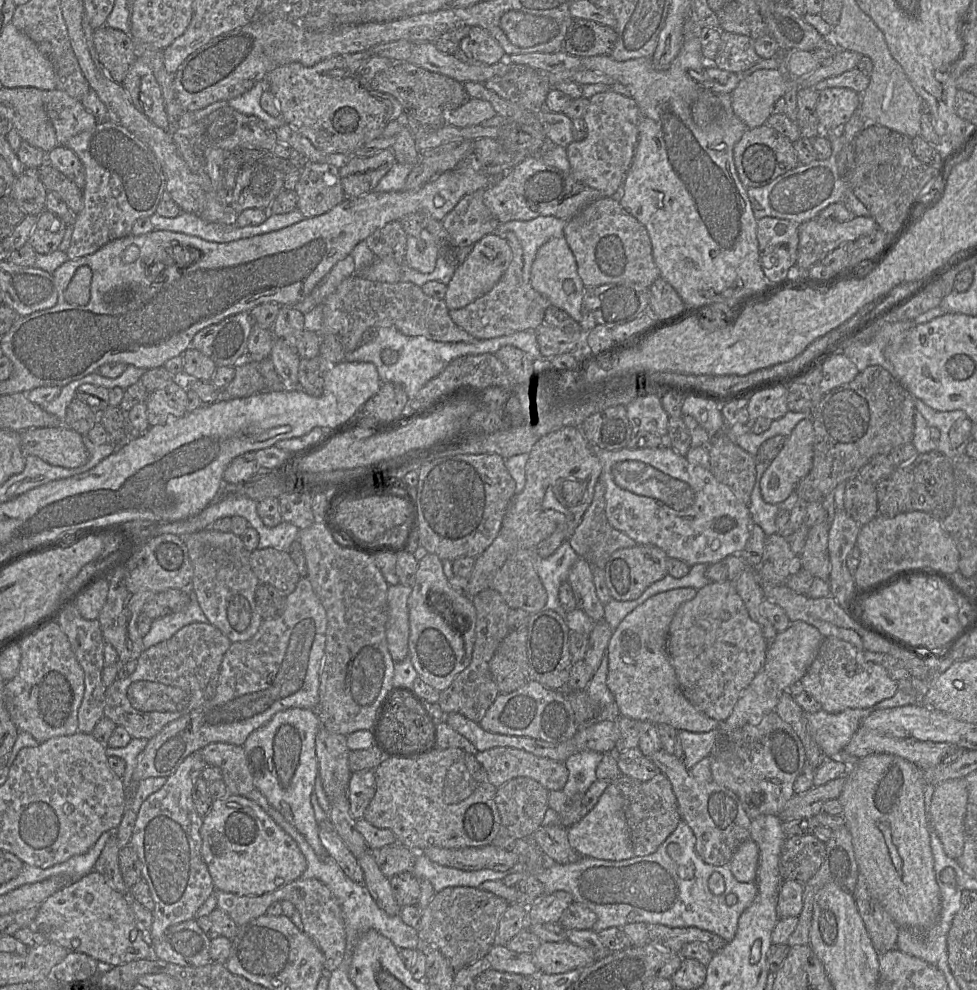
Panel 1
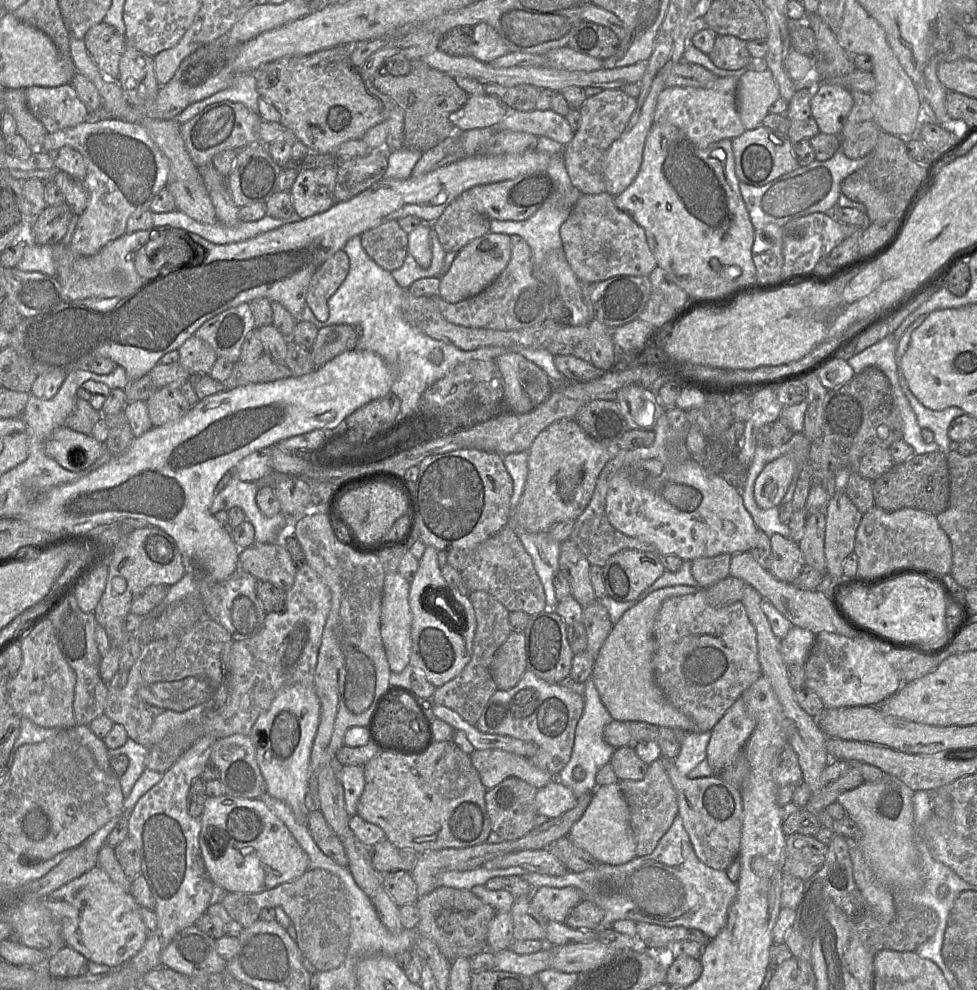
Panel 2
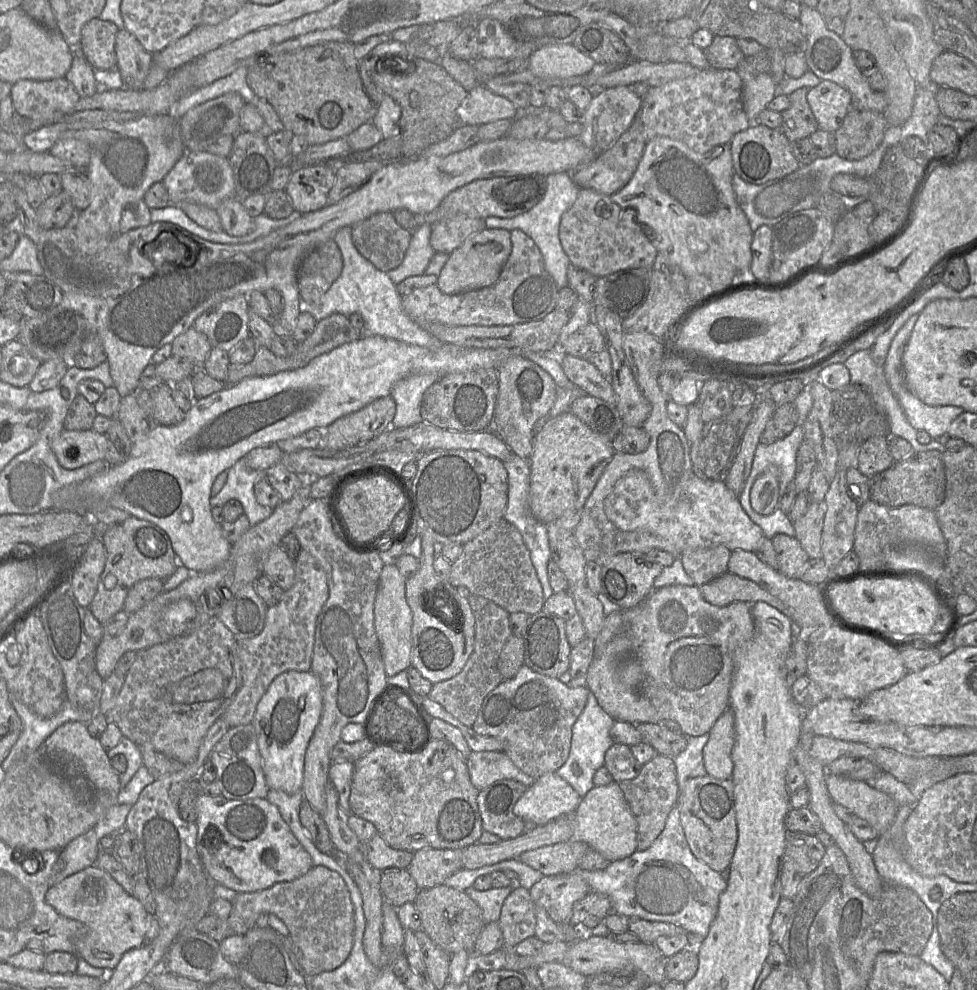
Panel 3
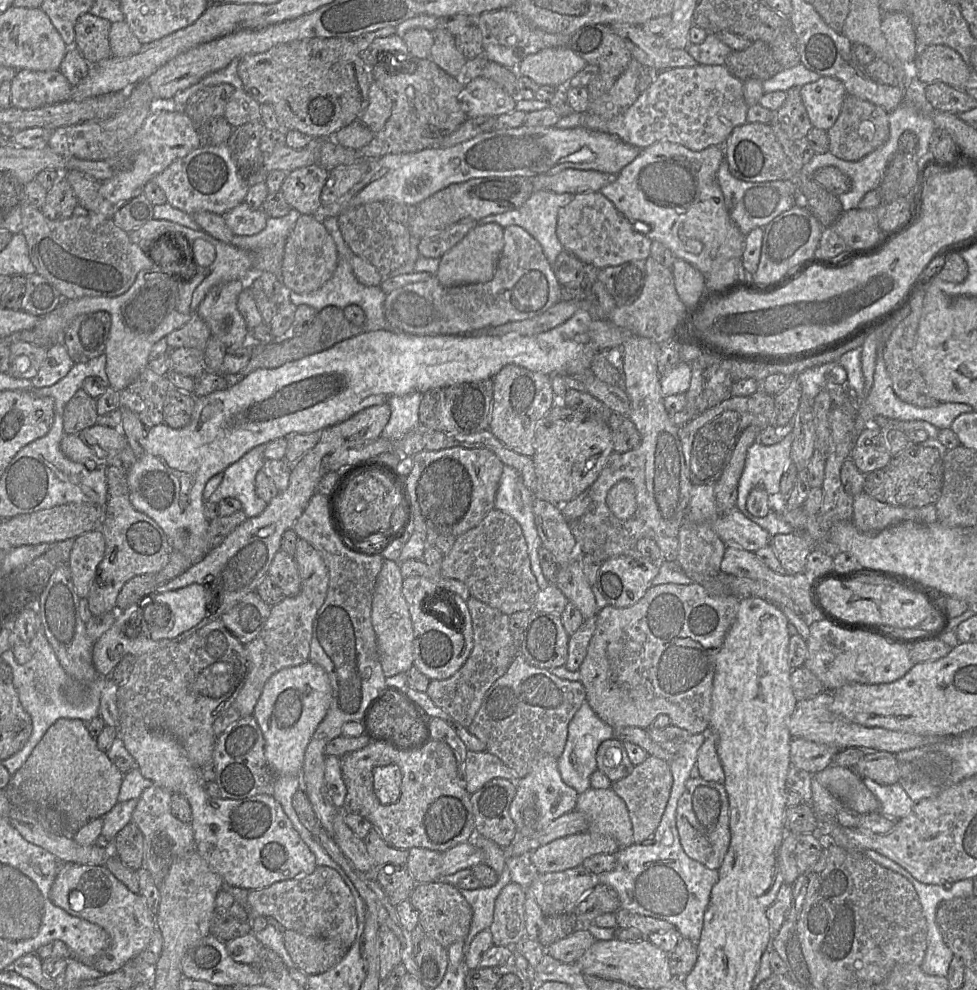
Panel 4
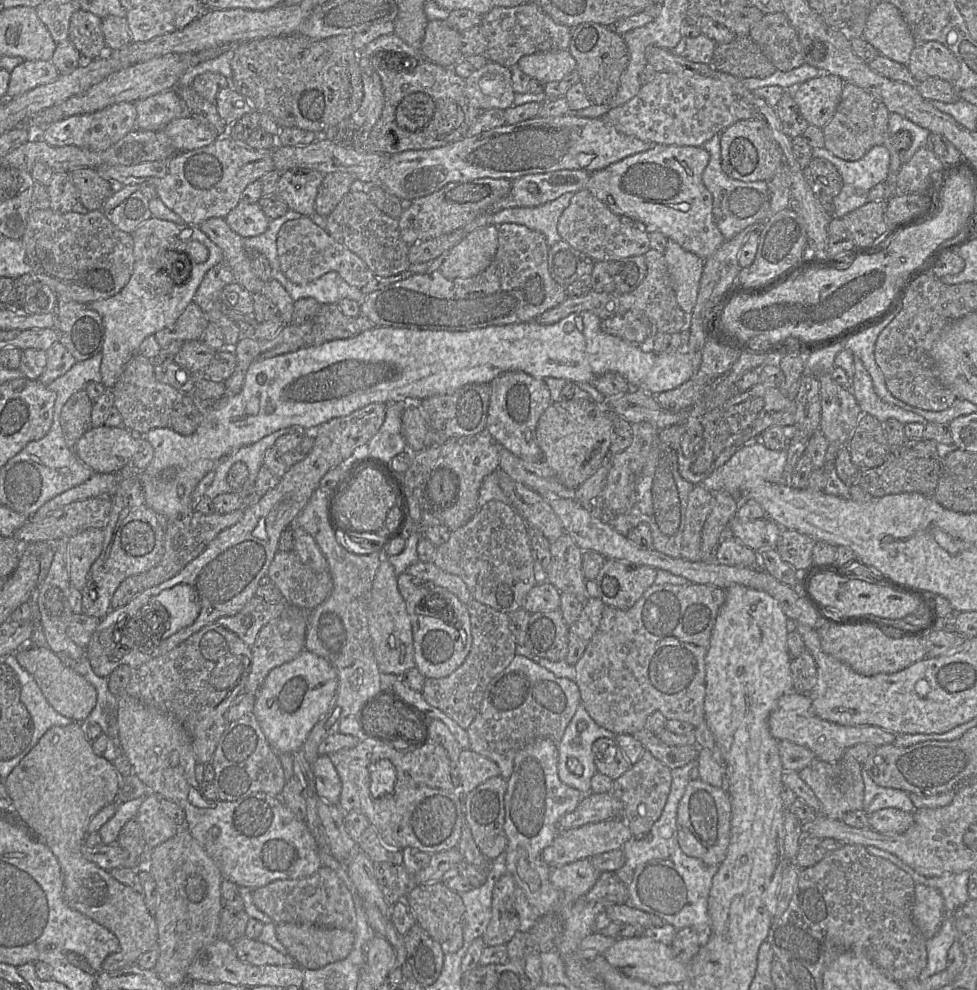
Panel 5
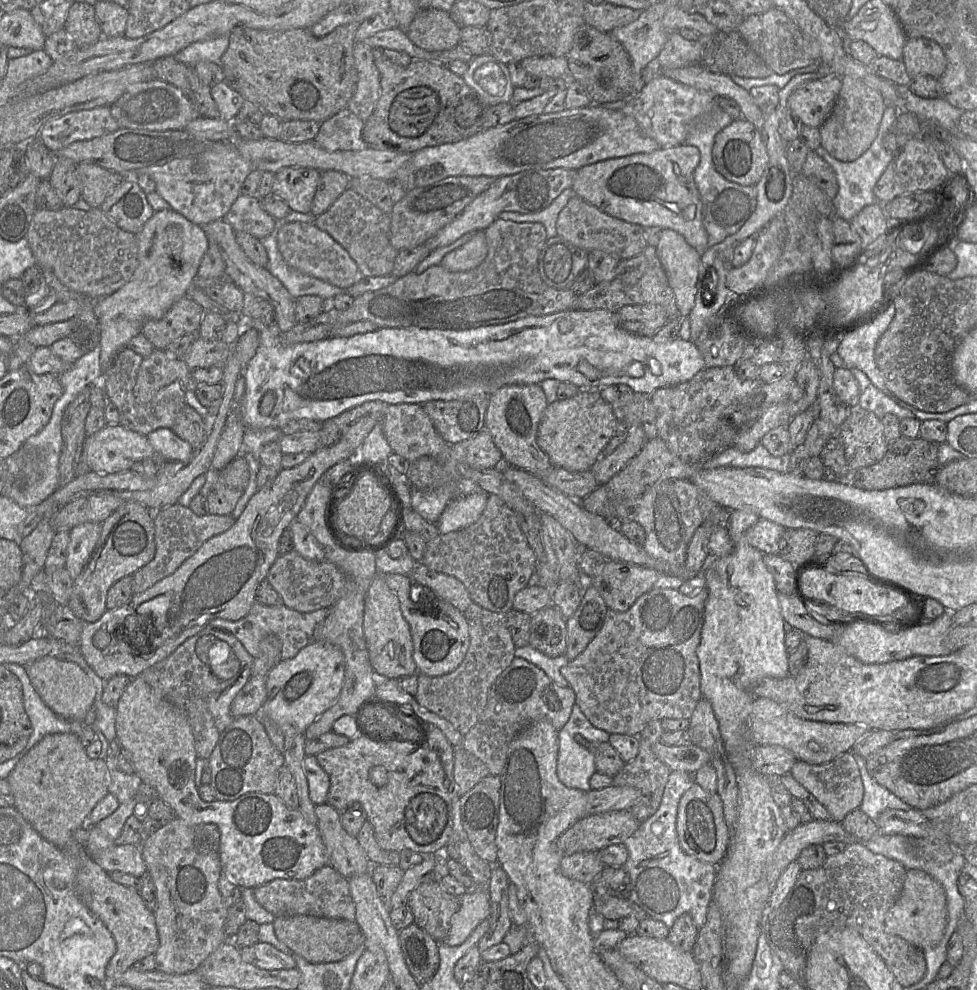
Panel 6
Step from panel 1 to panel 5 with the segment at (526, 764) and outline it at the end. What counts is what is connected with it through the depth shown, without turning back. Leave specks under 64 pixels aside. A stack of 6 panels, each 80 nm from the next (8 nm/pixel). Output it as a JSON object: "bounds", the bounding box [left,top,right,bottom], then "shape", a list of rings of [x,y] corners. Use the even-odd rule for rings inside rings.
{"bounds":[458,749,501,795],"shape":[[[462,749],[459,755],[458,774],[461,783],[460,791],[466,795],[489,778],[499,776],[501,771],[489,758]]]}

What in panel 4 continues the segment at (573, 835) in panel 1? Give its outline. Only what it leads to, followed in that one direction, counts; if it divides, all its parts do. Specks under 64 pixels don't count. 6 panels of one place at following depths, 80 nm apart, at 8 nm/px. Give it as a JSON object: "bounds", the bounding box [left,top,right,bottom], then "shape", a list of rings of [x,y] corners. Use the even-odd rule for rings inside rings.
{"bounds":[575,787,635,848],"shape":[[[612,787],[587,789],[579,794],[575,809],[586,816],[588,830],[612,837],[620,848],[635,843],[627,806]]]}

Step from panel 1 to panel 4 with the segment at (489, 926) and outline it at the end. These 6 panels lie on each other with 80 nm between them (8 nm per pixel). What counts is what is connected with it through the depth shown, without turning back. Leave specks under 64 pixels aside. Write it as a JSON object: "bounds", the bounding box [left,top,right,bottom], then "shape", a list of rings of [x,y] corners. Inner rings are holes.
{"bounds":[408,880,473,948],"shape":[[[443,880],[417,883],[408,900],[418,913],[418,925],[440,945],[448,948],[457,941],[465,941],[471,927],[473,911],[457,886]]]}

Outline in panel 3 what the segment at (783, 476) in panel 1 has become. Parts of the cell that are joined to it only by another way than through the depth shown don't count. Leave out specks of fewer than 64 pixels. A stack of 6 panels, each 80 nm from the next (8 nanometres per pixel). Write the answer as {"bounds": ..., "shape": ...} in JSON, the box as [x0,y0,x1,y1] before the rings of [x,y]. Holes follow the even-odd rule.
{"bounds":[751,468,779,515],"shape":[[[769,468],[755,480],[751,492],[752,508],[761,515],[770,515],[779,508],[779,470]]]}

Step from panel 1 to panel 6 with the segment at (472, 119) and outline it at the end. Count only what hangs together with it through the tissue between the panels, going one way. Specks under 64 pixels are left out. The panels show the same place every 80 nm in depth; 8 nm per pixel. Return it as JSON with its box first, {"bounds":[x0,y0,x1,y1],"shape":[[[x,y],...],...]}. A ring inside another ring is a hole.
{"bounds":[462,53,514,106],"shape":[[[490,53],[475,56],[462,77],[489,106],[512,102],[514,86],[507,65]]]}

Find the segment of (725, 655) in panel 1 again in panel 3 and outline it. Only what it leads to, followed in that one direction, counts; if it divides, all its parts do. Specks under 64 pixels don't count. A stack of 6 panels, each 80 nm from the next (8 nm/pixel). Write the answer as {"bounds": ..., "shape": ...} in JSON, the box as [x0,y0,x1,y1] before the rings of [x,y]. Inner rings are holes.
{"bounds":[594,585,755,736],"shape":[[[671,585],[652,592],[639,605],[605,616],[603,628],[594,639],[594,656],[601,652],[623,624],[631,624],[631,637],[636,658],[643,672],[642,694],[649,699],[662,719],[671,719],[681,726],[682,733],[701,736],[710,732],[718,718],[729,708],[729,693],[736,649],[755,636],[751,604],[738,601],[725,607],[707,602],[697,585]]]}

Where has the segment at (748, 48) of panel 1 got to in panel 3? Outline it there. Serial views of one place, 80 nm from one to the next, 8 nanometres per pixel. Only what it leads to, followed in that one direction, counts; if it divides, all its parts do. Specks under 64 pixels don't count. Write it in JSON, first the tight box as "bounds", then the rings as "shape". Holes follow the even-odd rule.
{"bounds":[703,35,745,70],"shape":[[[716,35],[703,53],[713,68],[736,70],[745,58],[733,37]]]}

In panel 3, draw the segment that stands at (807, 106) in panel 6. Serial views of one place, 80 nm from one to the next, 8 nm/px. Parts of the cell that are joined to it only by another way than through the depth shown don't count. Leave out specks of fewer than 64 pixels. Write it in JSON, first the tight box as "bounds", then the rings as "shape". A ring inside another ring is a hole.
{"bounds":[807,80,852,133],"shape":[[[828,80],[810,88],[807,101],[819,129],[831,133],[840,128],[852,103],[849,91]]]}

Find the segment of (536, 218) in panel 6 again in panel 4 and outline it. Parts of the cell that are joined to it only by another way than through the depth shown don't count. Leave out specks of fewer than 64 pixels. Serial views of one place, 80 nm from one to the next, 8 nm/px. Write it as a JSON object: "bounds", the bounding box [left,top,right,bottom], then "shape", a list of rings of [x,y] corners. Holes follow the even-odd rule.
{"bounds":[479,191,573,264],"shape":[[[537,191],[519,208],[486,216],[479,223],[522,227],[540,243],[548,262],[552,264],[564,249],[556,234],[558,211],[573,197],[571,193]]]}

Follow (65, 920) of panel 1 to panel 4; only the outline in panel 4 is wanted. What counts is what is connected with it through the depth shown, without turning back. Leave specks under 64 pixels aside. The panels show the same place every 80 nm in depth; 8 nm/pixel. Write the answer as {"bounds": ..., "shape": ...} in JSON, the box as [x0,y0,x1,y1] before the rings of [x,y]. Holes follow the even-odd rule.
{"bounds":[49,863,156,974],"shape":[[[60,863],[49,893],[52,903],[72,916],[102,927],[110,937],[110,945],[95,960],[93,967],[103,974],[121,969],[148,946],[156,920],[140,893],[131,892],[106,867]]]}

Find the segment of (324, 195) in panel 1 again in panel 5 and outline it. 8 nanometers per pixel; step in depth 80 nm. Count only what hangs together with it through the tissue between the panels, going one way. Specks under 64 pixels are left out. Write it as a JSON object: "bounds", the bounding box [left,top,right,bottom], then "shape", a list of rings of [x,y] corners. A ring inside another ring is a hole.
{"bounds":[276,168,324,216],"shape":[[[296,168],[280,174],[276,194],[290,210],[310,216],[315,213],[315,200],[324,174],[317,170]]]}

